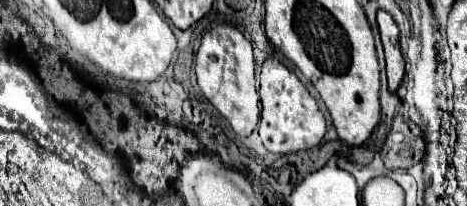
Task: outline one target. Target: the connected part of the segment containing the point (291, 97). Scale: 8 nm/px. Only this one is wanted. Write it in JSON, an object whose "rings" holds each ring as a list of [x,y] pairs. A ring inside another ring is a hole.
{"rings":[[[267,57],[261,67],[261,123],[259,137],[271,153],[297,153],[321,143],[325,135],[325,117],[307,87],[275,57]]]}

